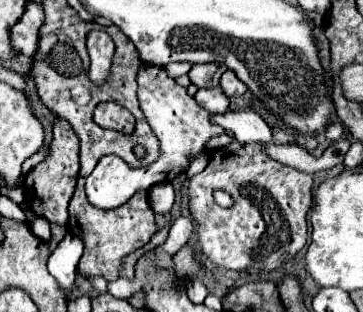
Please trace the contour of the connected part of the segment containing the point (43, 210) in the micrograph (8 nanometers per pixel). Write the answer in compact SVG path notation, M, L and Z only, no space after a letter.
M56 119L56 123L54 123L54 139L52 139L50 149L52 149L50 157L46 157L42 163L38 163L24 179L26 203L38 217L48 219L50 223L66 225L68 203L70 203L70 197L76 187L80 161L78 161L78 137L72 131L70 123L66 123L64 119Z

